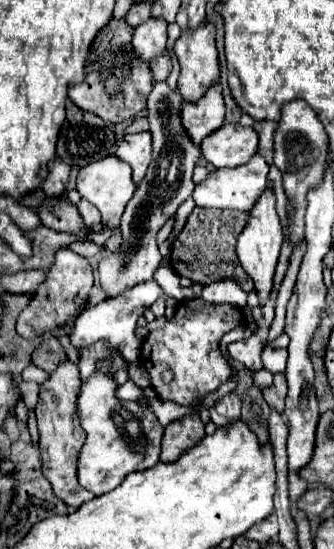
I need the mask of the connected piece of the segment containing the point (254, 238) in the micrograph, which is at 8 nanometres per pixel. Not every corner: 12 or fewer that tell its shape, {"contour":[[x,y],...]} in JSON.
{"contour":[[272,184],[250,210],[236,248],[260,306],[282,246]]}

